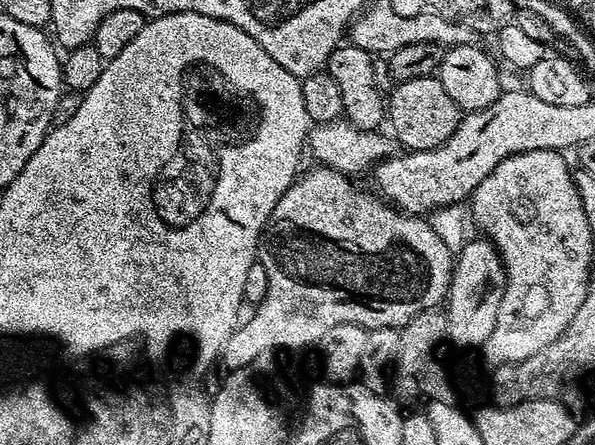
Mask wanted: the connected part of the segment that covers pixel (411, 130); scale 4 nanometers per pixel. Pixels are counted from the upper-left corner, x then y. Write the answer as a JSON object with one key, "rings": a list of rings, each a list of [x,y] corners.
{"rings":[[[439,76],[419,77],[409,81],[401,81],[392,89],[386,101],[386,121],[396,132],[395,140],[404,144],[408,151],[436,149],[454,135],[458,127],[462,111],[446,95],[446,87],[442,87]]]}

